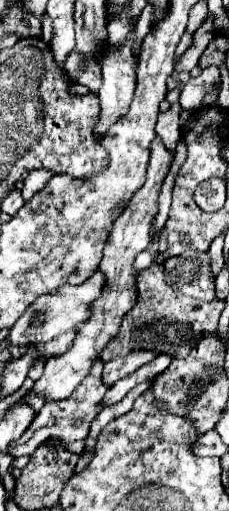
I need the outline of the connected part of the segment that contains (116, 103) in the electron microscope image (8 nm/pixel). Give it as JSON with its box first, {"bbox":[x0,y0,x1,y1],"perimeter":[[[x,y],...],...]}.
{"bbox":[92,35,136,141],"perimeter":[[[132,35],[122,51],[108,51],[102,65],[102,87],[98,91],[100,117],[92,127],[96,141],[100,141],[120,115],[128,113],[136,85],[136,59],[132,57]]]}

